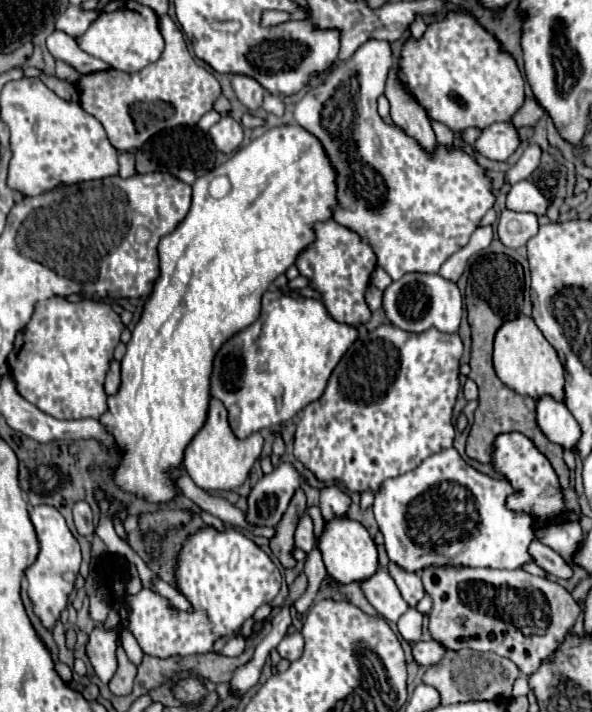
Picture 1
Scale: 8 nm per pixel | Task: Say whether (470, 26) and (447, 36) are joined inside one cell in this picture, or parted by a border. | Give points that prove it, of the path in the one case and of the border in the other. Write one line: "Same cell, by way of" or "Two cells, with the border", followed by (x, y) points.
Same cell, by way of (460, 19)

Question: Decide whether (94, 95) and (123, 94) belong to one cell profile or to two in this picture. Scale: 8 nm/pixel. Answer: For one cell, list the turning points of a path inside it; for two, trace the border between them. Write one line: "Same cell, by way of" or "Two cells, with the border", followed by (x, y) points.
Same cell, by way of (108, 101)

